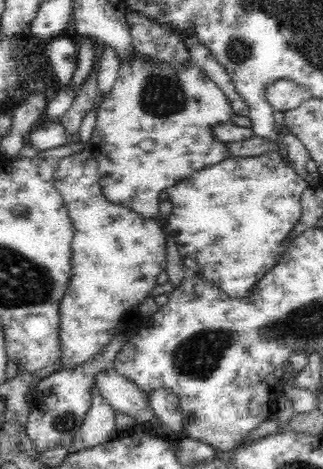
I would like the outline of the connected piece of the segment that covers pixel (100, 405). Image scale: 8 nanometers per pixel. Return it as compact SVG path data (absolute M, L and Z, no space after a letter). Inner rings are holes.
M93 383L90 389L92 401L85 414L77 434L73 436L68 453L77 453L81 450L91 449L93 446L111 441L117 437L114 409L101 396L97 384Z

